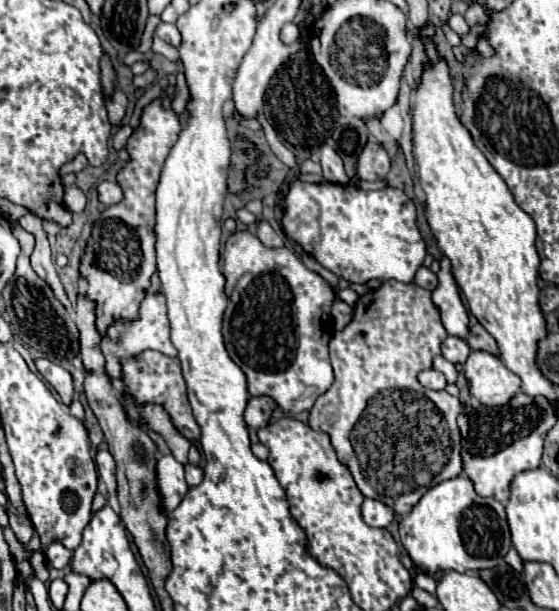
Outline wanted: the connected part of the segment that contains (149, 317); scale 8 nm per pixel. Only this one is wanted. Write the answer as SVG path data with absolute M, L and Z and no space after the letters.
M148 294L140 306L140 318L138 322L114 322L110 328L108 328L108 338L104 338L100 342L100 348L102 348L102 354L106 356L106 372L108 376L112 378L120 378L120 364L118 364L118 358L124 358L124 356L134 356L134 354L140 354L148 348L152 350L158 350L162 354L168 354L168 356L176 356L176 348L172 346L170 342L170 324L168 324L168 316L166 316L166 300L162 294L154 296L154 294Z

